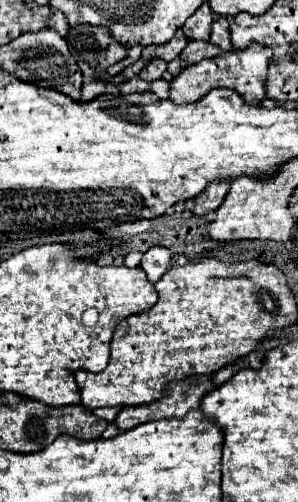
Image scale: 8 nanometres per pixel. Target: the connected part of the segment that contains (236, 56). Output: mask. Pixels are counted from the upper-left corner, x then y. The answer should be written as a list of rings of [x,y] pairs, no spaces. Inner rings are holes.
[[[252,44],[248,50],[230,50],[216,58],[202,60],[194,66],[188,66],[180,72],[178,78],[174,78],[170,84],[170,100],[174,104],[192,104],[206,96],[212,88],[232,88],[236,90],[248,104],[256,106],[266,98],[266,76],[268,66],[272,62],[272,50],[268,46]]]

